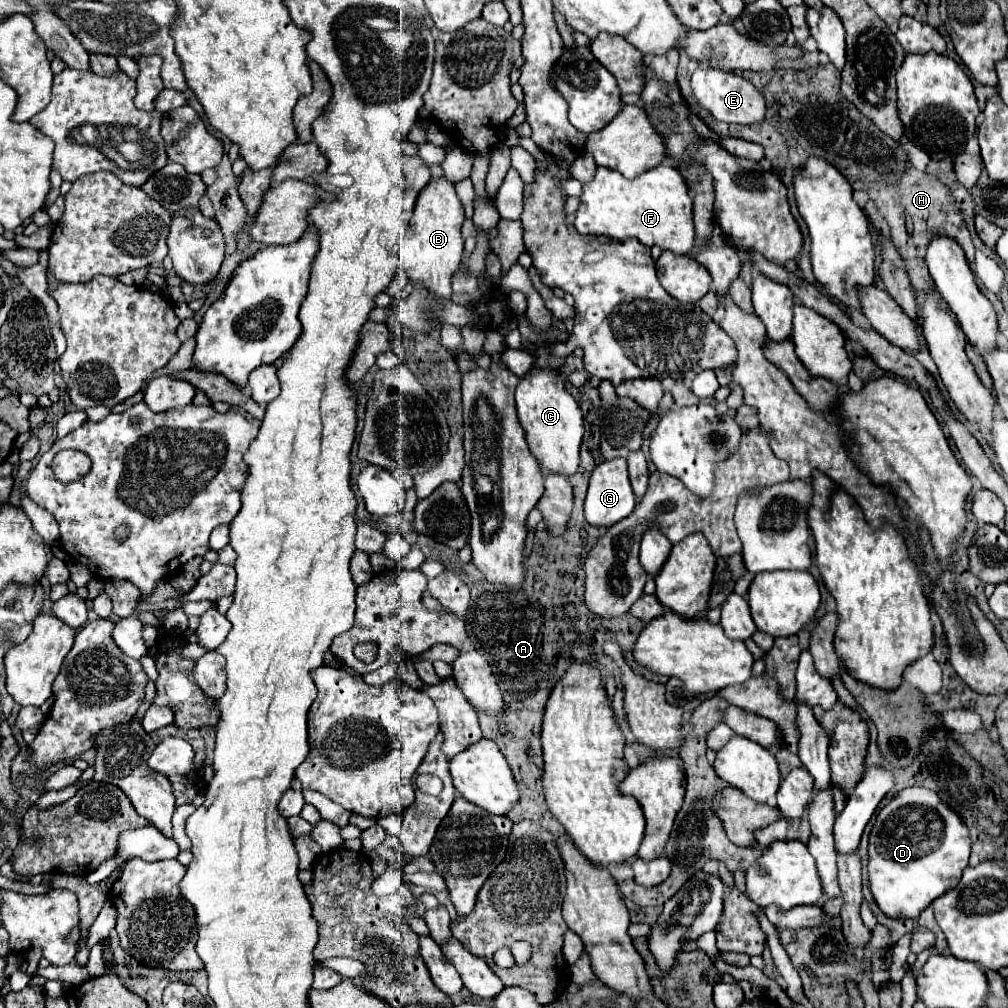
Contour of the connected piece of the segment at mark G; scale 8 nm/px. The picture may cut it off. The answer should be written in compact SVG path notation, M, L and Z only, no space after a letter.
M614 458L598 464L590 476L590 486L588 486L588 496L586 496L586 520L592 526L598 528L610 528L618 520L626 518L636 506L636 496L632 492L630 480L628 480L628 468L624 458Z

